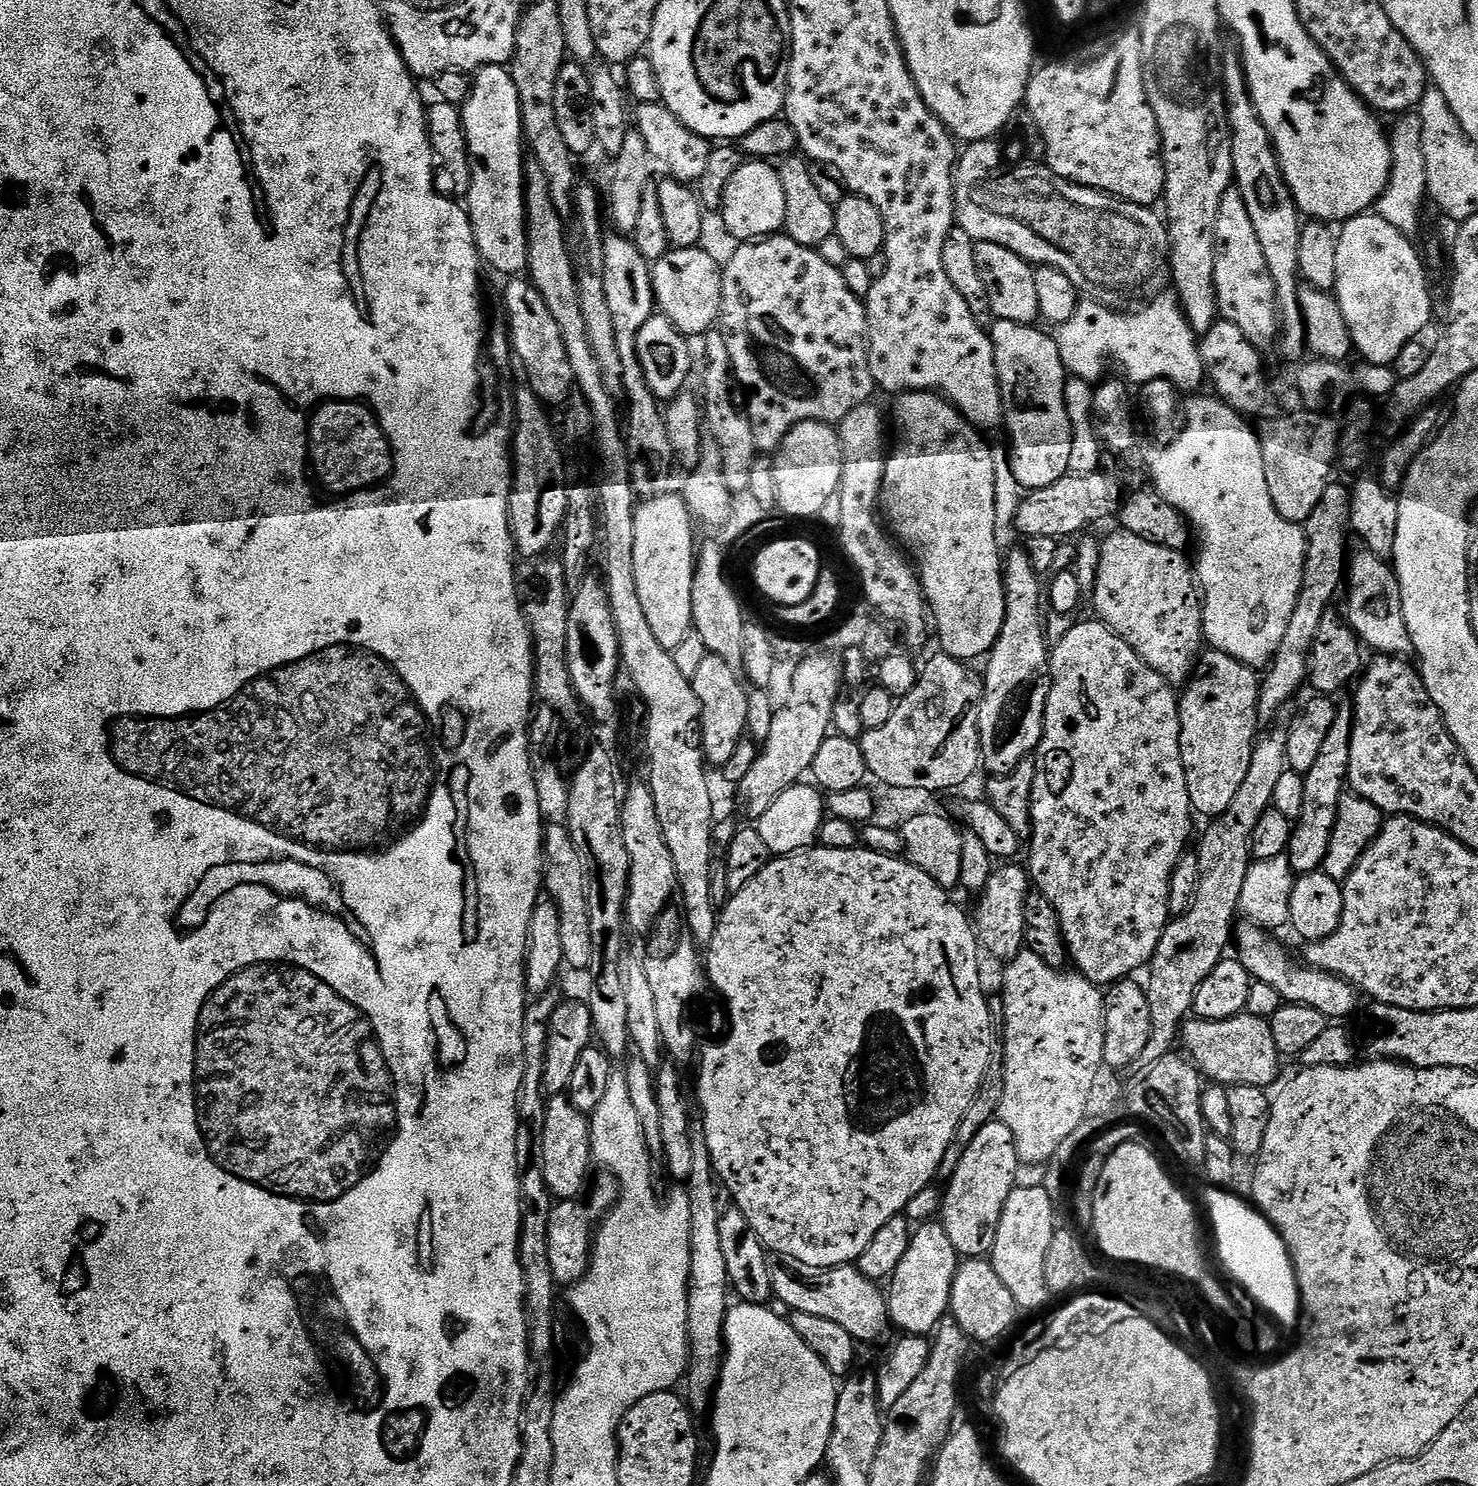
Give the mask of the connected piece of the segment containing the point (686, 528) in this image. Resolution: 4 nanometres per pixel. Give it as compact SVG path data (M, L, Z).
M676 494L643 501L634 514L634 582L638 582L638 598L654 638L669 650L682 646L682 638L693 631L692 587L698 543L692 537L692 528L692 514Z

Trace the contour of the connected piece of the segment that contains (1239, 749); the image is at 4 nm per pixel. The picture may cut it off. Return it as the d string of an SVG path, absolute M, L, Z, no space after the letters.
M1208 650L1198 661L1198 671L1194 679L1183 689L1184 696L1182 692L1179 697L1180 749L1193 813L1200 815L1201 812L1202 815L1208 816L1207 818L1215 818L1226 810L1230 810L1230 802L1234 802L1234 797L1238 794L1242 781L1246 779L1246 774L1250 770L1252 750L1258 741L1256 727L1261 727L1262 724L1260 718L1261 683L1257 669L1249 668L1247 664L1230 658L1228 654Z

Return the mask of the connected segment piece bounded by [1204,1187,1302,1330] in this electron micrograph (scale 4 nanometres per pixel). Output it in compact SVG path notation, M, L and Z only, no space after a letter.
M1209 1187L1204 1196L1204 1204L1208 1207L1208 1220L1212 1223L1212 1232L1216 1235L1215 1255L1224 1252L1224 1260L1228 1260L1228 1268L1280 1316L1285 1329L1292 1328L1302 1317L1302 1301L1300 1287L1296 1284L1296 1271L1288 1253L1288 1247L1280 1233L1247 1199L1239 1200L1228 1190Z

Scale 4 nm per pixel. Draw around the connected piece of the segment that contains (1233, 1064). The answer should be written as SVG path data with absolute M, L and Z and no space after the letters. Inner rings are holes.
M1245 1014L1225 1020L1189 1019L1182 1029L1182 1048L1183 1044L1183 1051L1192 1063L1209 1081L1220 1086L1241 1084L1268 1090L1280 1076L1282 1057L1278 1046L1274 1046L1272 1025L1257 1016Z

